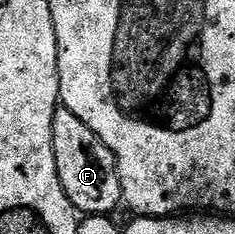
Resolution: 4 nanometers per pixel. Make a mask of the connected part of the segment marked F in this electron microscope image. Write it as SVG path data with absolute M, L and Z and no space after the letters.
M64 108L58 109L54 113L52 120L52 144L56 152L56 172L60 176L60 184L68 196L68 200L74 205L75 211L82 216L110 216L115 212L117 206L123 205L122 185L118 175L118 165L114 159L114 153L106 147L101 140L76 116L76 112L68 112Z

